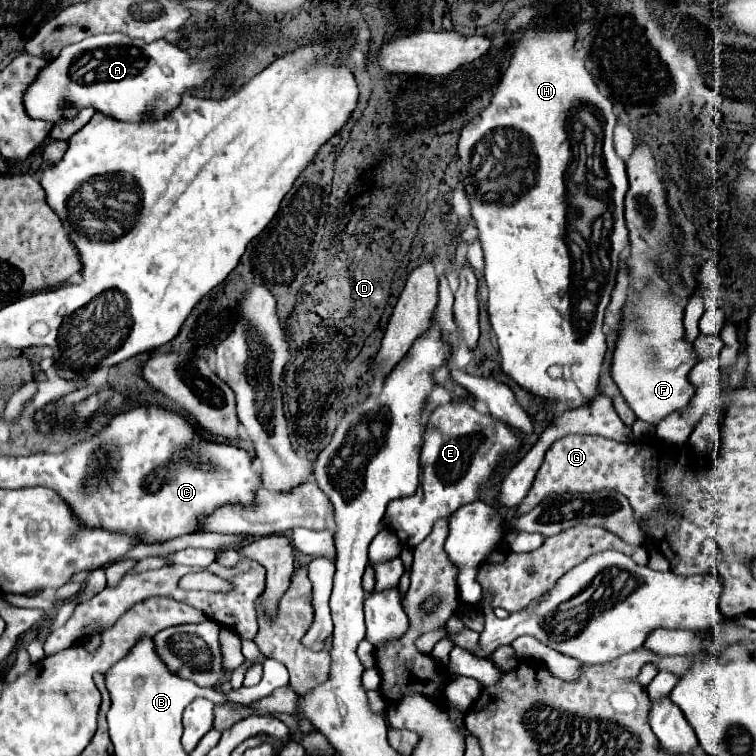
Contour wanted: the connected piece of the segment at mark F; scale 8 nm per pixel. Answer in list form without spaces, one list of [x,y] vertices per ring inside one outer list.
[[[646,283],[642,291],[632,291],[626,299],[622,309],[624,321],[612,351],[610,375],[640,421],[658,425],[670,413],[686,411],[696,395],[696,387],[688,375],[698,363],[698,355],[694,355],[694,347],[686,339],[682,317],[684,307],[658,283]]]

